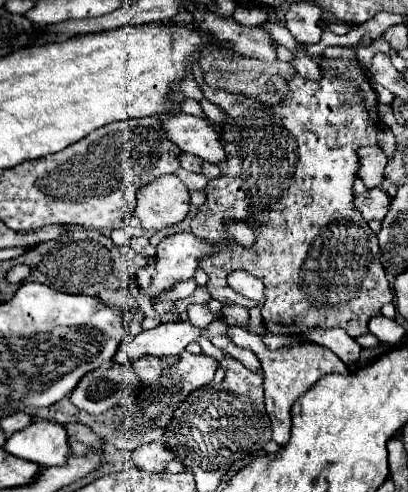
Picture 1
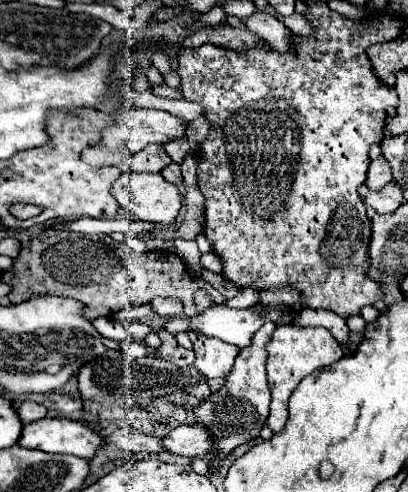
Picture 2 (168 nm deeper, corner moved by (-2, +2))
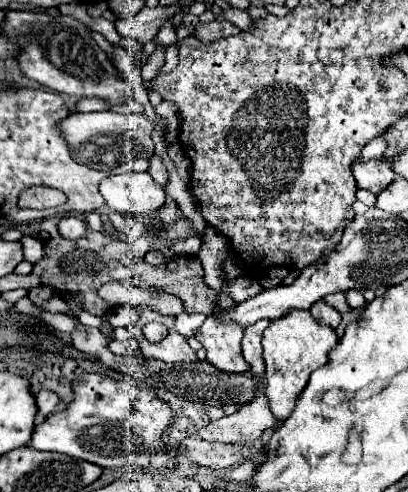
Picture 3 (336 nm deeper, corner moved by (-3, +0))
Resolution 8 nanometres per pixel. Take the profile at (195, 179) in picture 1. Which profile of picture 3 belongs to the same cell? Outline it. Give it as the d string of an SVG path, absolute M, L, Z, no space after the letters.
M153 155L151 159L149 159L149 175L153 177L153 181L155 183L159 183L159 185L165 185L167 183L167 177L169 177L169 173L167 173L167 169L163 167L163 163L161 163L161 159L157 157L157 155Z

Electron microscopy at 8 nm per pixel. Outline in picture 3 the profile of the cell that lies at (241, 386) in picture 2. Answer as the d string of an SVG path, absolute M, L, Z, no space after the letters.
M269 319L253 323L251 327L245 327L245 335L243 335L243 357L251 365L251 373L257 379L263 379L263 373L265 373L265 363L261 357L261 337L267 325L269 325Z

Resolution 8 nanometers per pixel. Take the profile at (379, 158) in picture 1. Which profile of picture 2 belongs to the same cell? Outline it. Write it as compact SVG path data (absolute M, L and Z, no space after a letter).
M378 145L370 147L370 169L368 169L368 179L366 179L366 187L372 191L382 189L386 183L392 181L392 171L388 161L382 157L382 151Z

